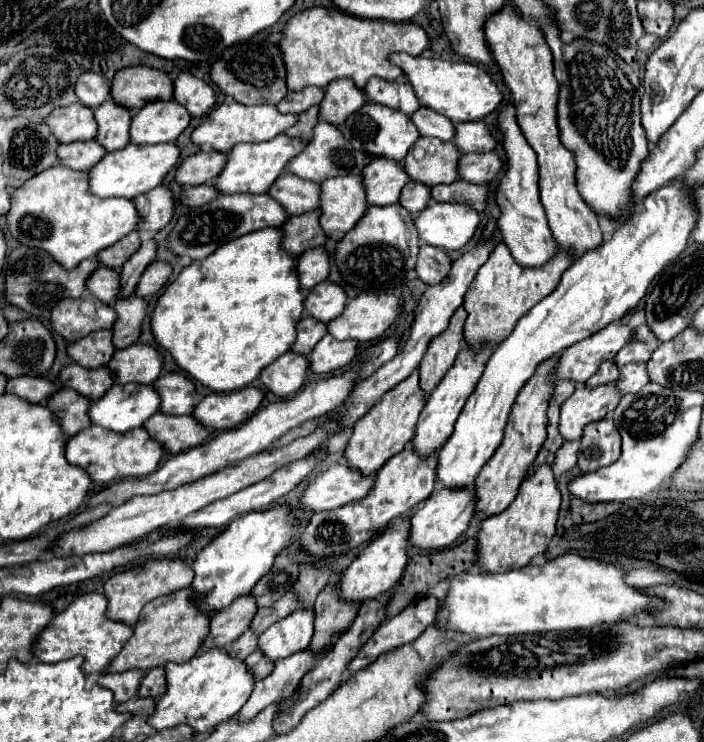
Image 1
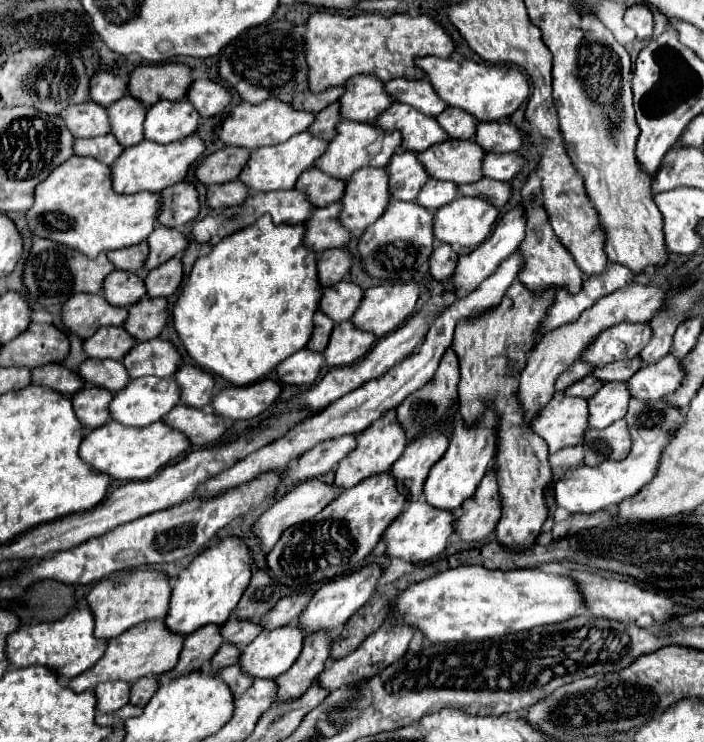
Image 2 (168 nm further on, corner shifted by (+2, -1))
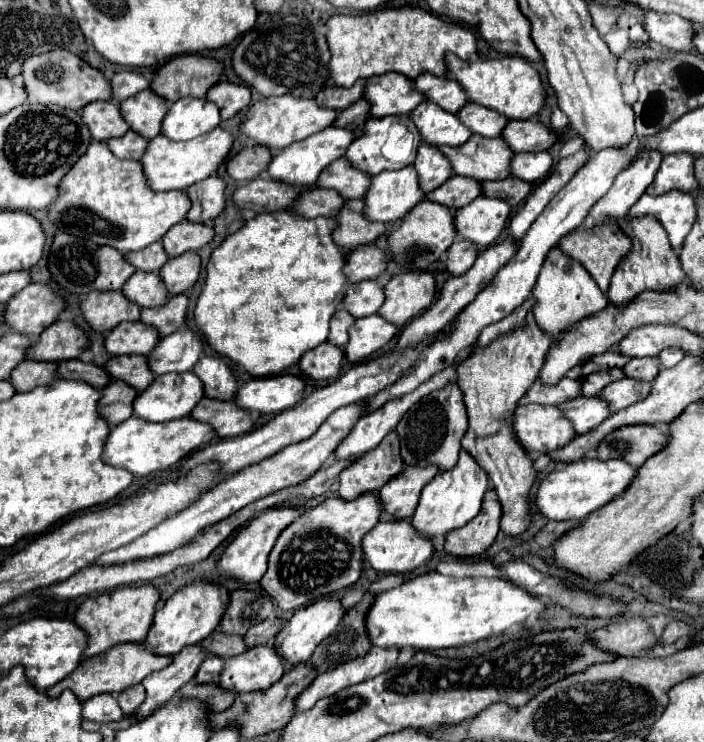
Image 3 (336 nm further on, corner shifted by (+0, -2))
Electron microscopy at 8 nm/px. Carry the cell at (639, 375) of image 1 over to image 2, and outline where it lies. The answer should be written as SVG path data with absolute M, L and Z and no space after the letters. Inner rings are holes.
M626 381L602 385L602 389L598 389L598 393L588 399L590 429L604 429L622 419L628 409L628 399L630 395L626 389Z

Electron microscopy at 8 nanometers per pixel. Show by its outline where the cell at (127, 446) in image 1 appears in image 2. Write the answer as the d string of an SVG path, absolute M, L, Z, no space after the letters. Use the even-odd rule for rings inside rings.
M108 421L106 425L90 431L84 437L80 445L80 457L94 469L108 473L112 479L130 481L130 479L154 477L154 473L160 467L168 465L190 447L192 447L190 439L184 433L170 429L170 425L164 421L156 421L154 425L142 429L130 429L128 425L118 425L116 421Z

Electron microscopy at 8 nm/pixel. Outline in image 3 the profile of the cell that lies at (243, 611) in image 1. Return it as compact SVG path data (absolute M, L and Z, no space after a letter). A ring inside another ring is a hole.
M200 644L186 646L180 654L174 656L174 660L168 668L146 676L142 682L146 688L146 700L144 700L144 706L140 706L140 710L134 714L134 718L140 720L140 718L152 714L152 710L156 706L174 698L178 694L178 690L196 676L198 668L206 656L208 656L208 652L204 648L200 648Z

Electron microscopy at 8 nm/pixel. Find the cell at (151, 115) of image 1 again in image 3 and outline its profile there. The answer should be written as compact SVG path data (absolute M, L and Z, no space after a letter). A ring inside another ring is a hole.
M180 98L162 120L162 134L170 140L192 140L220 124L218 108L202 98Z

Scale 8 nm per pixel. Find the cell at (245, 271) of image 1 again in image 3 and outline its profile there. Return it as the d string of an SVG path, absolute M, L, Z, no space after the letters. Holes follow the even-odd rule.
M280 210L280 212L270 212L270 214L258 214L254 216L252 220L246 220L246 224L230 234L210 256L210 262L206 266L206 282L204 282L204 288L198 296L198 302L196 302L196 308L194 308L194 320L196 320L196 326L198 330L202 332L204 340L208 342L208 346L218 352L220 356L226 356L230 358L234 364L242 366L250 376L256 376L256 378L262 378L262 376L272 376L272 374L280 374L282 370L294 366L300 356L312 348L316 348L318 344L326 342L328 338L328 322L330 322L330 316L334 314L336 306L340 304L342 296L344 296L344 288L346 288L346 278L342 274L342 264L344 264L344 256L340 252L340 248L332 242L332 230L336 226L336 220L334 218L312 218L312 220L304 220L296 214L290 214L286 210Z

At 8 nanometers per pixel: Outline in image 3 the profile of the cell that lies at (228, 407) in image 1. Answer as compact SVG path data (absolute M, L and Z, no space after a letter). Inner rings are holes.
M292 374L254 378L236 390L234 402L248 412L276 414L292 408L304 394L304 382Z

